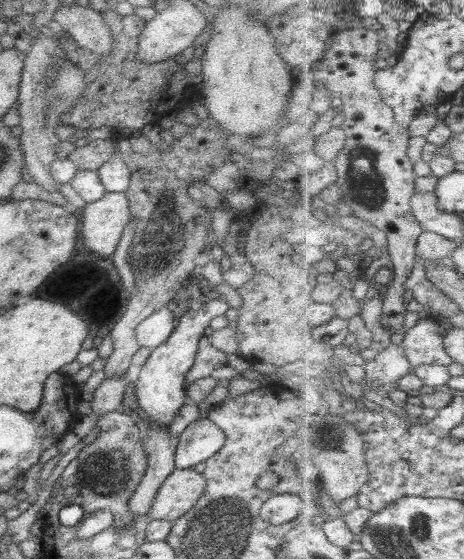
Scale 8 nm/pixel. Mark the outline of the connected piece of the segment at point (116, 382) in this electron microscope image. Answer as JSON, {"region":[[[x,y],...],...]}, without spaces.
{"region":[[[128,374],[105,381],[94,391],[94,399],[91,406],[96,416],[100,417],[106,413],[119,412],[122,409],[122,401],[126,387],[130,385]]]}

